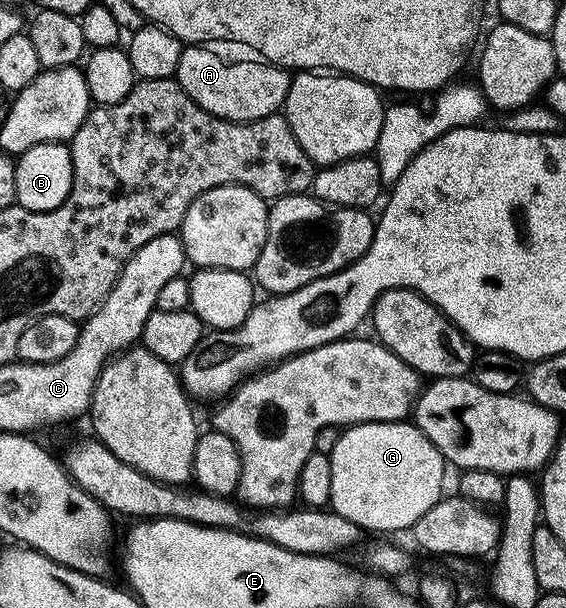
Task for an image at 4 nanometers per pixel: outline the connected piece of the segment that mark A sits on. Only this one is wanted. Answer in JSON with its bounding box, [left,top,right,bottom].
[176,38,297,123]

